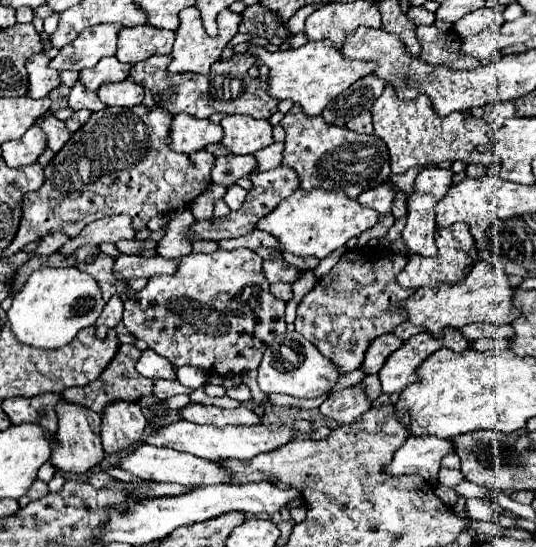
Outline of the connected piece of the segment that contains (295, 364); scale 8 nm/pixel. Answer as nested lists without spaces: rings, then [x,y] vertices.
[[[282,333],[274,339],[274,343],[266,349],[262,363],[258,367],[258,385],[260,389],[270,393],[284,393],[292,397],[318,397],[330,393],[342,375],[340,367],[334,365],[328,357],[324,357],[310,341],[306,341],[300,333]]]

